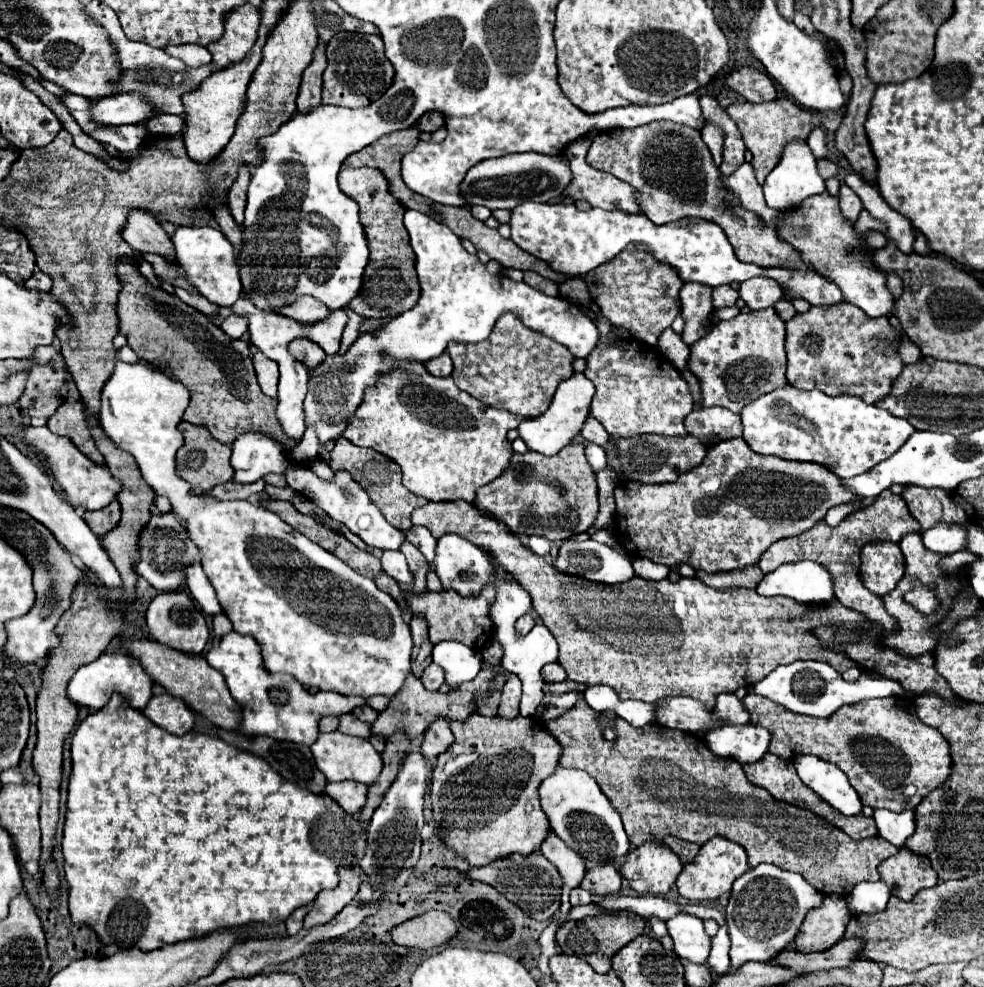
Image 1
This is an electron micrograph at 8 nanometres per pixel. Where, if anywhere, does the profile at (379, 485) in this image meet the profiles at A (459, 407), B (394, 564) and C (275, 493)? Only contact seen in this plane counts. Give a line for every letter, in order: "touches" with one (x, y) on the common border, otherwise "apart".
A: touches (393, 461)
B: apart
C: apart

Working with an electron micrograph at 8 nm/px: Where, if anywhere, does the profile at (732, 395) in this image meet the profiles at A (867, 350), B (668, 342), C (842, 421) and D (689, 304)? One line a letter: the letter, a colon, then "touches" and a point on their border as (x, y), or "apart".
A: touches (786, 352)
B: touches (688, 357)
C: touches (763, 394)
D: touches (703, 336)

